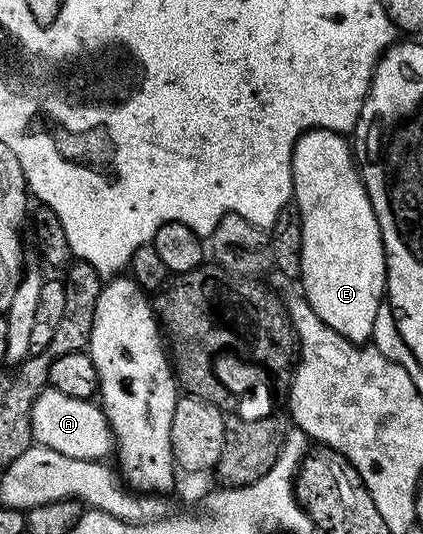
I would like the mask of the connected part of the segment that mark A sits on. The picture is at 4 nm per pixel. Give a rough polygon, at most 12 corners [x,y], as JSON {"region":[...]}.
{"region":[[47,386],[34,400],[33,443],[68,458],[115,451],[93,399]]}

